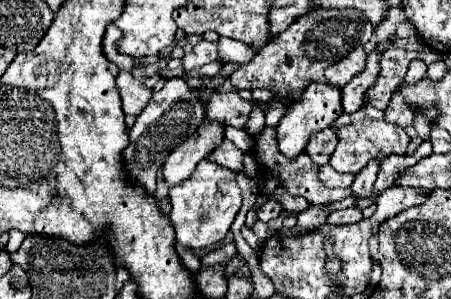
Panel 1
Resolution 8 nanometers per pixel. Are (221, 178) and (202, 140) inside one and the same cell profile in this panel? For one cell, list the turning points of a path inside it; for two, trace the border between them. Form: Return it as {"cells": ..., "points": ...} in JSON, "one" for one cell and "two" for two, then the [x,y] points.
{"cells":"two","points":[[170,187],[187,180],[200,163],[200,160],[207,159]]}

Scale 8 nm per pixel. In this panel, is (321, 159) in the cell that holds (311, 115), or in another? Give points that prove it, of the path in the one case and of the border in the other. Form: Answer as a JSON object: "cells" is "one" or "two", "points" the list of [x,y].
{"cells":"two","points":[[306,151],[306,146],[309,142],[309,137],[312,134],[315,134],[316,132],[323,130],[324,128],[331,127]]}

